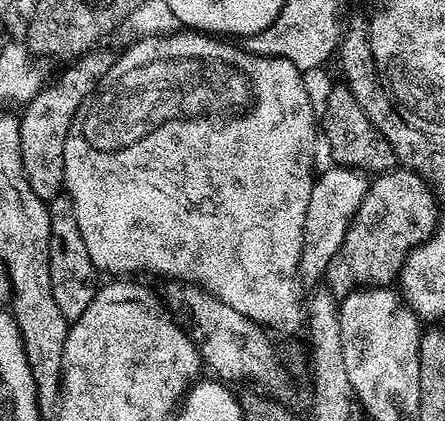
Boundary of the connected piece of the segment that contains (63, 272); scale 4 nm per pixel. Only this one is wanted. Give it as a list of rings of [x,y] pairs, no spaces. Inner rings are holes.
[[[61,192],[57,197],[50,199],[49,209],[49,280],[53,284],[53,300],[57,300],[57,308],[69,320],[79,318],[89,307],[96,291],[97,283],[95,277],[97,271],[95,265],[89,260],[89,252],[85,248],[85,240],[81,240],[81,228],[77,228],[77,216],[73,212],[73,200],[65,192]]]

